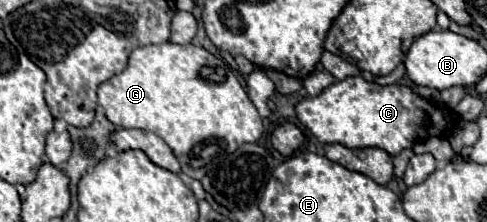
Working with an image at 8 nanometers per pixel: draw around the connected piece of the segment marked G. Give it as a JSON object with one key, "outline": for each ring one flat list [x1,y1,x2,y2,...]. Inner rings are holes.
{"outline":[[172,42,152,44,136,48,130,54,128,68,98,88,98,102,106,112,106,118,120,128,140,128,158,134,176,154,182,164,182,172,190,178,202,180,214,164,222,162,226,154,232,154,242,144,258,142,264,132,262,118,248,98,244,86,238,82,234,70,218,56,198,46,180,46]]}

